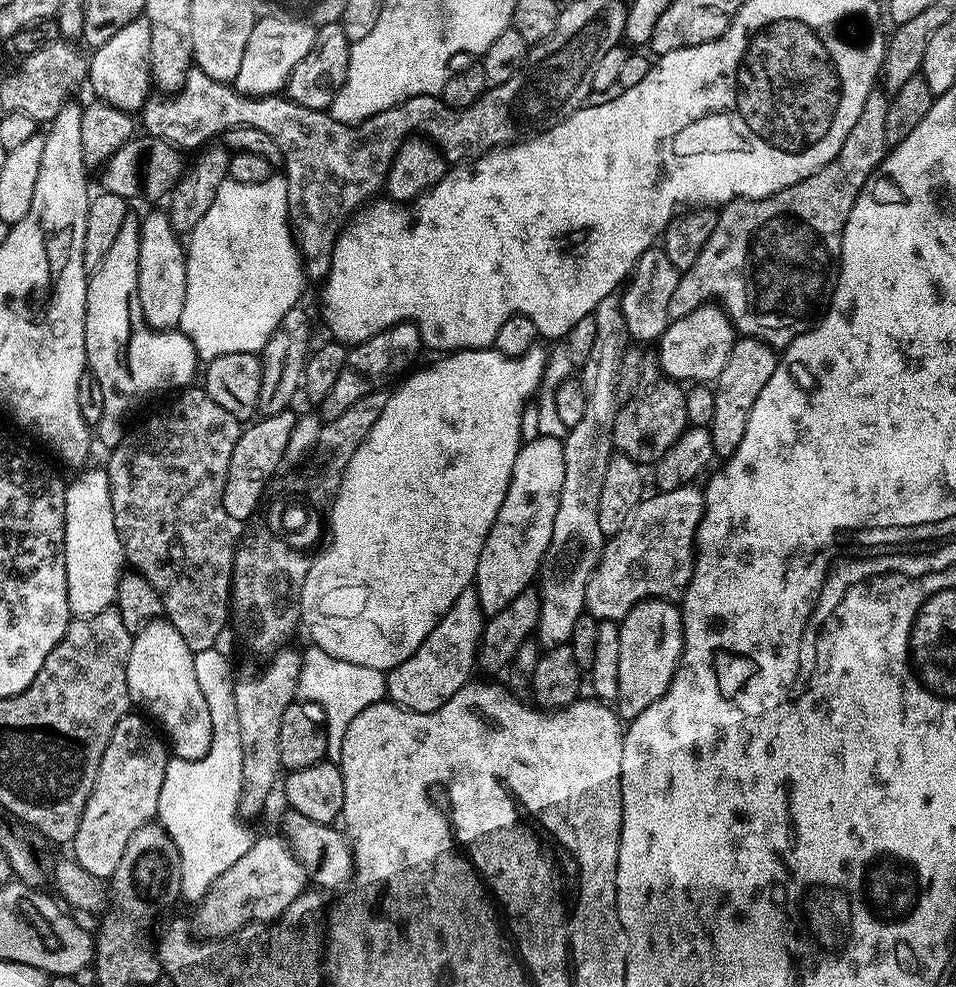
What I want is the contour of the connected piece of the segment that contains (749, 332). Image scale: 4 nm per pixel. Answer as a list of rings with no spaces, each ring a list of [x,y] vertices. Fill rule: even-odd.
[[[883,91],[869,92],[854,128],[850,134],[846,134],[846,142],[842,142],[842,150],[838,150],[838,154],[830,163],[822,166],[822,170],[773,196],[761,200],[741,198],[719,209],[716,225],[708,241],[702,246],[694,266],[687,268],[679,277],[674,294],[670,297],[669,321],[690,314],[690,310],[702,307],[711,298],[724,309],[741,337],[760,340],[774,350],[787,348],[794,338],[812,327],[830,292],[846,218],[850,218],[854,202],[865,191],[867,184],[864,183],[868,175],[879,169],[880,161],[886,155],[887,101]]]

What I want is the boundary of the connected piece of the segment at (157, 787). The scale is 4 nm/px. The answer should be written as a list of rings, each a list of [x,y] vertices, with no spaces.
[[[129,714],[120,719],[118,726],[114,726],[114,734],[110,734],[110,742],[106,742],[106,754],[102,754],[102,762],[98,766],[94,790],[90,790],[86,810],[82,810],[78,834],[74,834],[70,845],[71,859],[75,860],[78,866],[82,866],[86,874],[94,874],[94,878],[102,881],[107,881],[114,874],[114,870],[118,870],[122,854],[126,854],[126,846],[129,845],[130,838],[134,838],[137,830],[157,819],[159,794],[162,791],[163,776],[166,774],[170,752],[165,741],[160,741],[156,737],[157,729],[143,715],[140,716]]]

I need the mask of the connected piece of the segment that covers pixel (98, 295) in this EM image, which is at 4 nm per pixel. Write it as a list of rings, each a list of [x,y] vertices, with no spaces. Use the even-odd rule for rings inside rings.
[[[125,215],[120,221],[118,238],[114,238],[110,250],[106,250],[106,258],[88,276],[88,293],[86,294],[86,358],[87,371],[98,378],[98,386],[102,386],[102,418],[98,425],[98,440],[105,444],[108,450],[119,446],[126,435],[123,428],[128,411],[139,402],[143,396],[156,392],[169,384],[175,390],[183,390],[197,379],[198,357],[190,338],[186,338],[179,330],[168,330],[157,333],[151,340],[147,336],[144,316],[140,313],[138,298],[138,250],[140,249],[140,220],[137,217]]]

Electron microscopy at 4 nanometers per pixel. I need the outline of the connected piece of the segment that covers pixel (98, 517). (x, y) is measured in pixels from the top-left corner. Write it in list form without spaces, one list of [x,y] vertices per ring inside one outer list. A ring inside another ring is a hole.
[[[94,470],[64,490],[66,498],[66,590],[68,610],[73,617],[93,616],[115,605],[120,577],[126,568],[124,547],[114,530],[114,510],[110,506],[110,482],[107,471]]]

